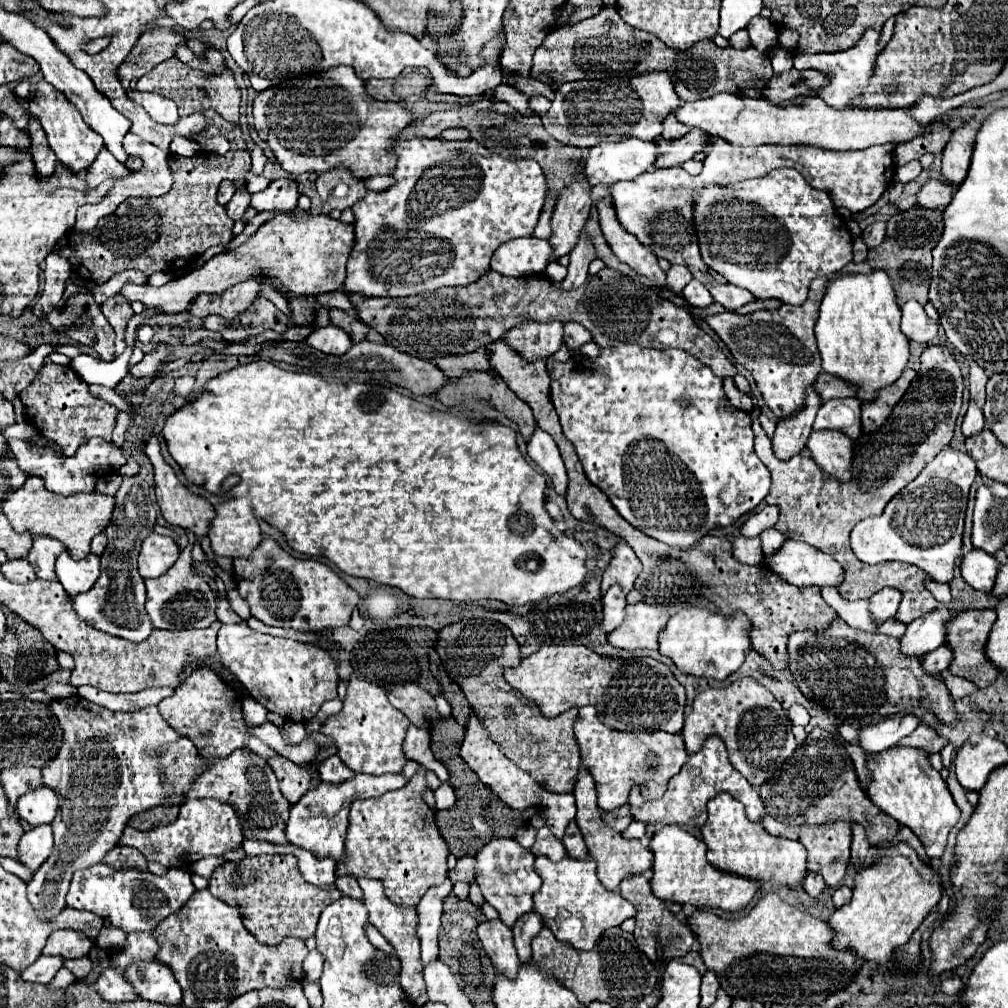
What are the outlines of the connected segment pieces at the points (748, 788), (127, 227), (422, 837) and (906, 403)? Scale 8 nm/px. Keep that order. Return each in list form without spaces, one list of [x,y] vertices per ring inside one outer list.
[[[708,737],[702,749],[688,755],[688,761],[684,763],[682,771],[670,779],[664,797],[650,801],[642,795],[640,785],[634,785],[630,791],[628,803],[632,807],[630,809],[632,817],[642,819],[644,823],[656,823],[656,825],[684,823],[684,825],[702,827],[706,821],[706,803],[722,791],[728,791],[746,807],[746,815],[750,817],[750,821],[760,821],[760,817],[766,815],[766,809],[758,797],[758,791],[728,761],[728,751],[726,751],[724,741],[720,737]]]
[[[246,149],[228,151],[226,155],[214,155],[200,151],[194,157],[170,157],[170,169],[174,171],[174,185],[172,189],[162,197],[136,197],[124,201],[110,217],[106,217],[92,233],[76,233],[70,231],[70,235],[64,235],[54,253],[60,253],[66,257],[72,265],[72,269],[86,281],[94,283],[106,283],[112,275],[126,271],[126,269],[138,269],[146,275],[152,273],[174,273],[180,267],[184,267],[194,257],[200,257],[206,249],[226,245],[234,237],[232,227],[234,221],[228,217],[226,207],[218,205],[218,185],[224,179],[242,179],[246,171],[250,171],[250,153]]]
[[[420,769],[404,787],[392,793],[354,801],[346,835],[346,859],[336,871],[352,877],[378,879],[390,901],[408,907],[416,907],[428,887],[442,883],[448,873],[448,847],[440,839],[434,811],[424,805],[422,791],[426,787],[428,783]]]
[[[932,345],[922,353],[922,369],[910,383],[906,395],[892,409],[892,415],[882,427],[872,433],[862,433],[854,441],[852,479],[848,483],[832,483],[828,475],[816,469],[814,461],[806,455],[794,455],[788,461],[780,461],[774,455],[772,443],[764,433],[758,417],[752,421],[756,437],[756,453],[772,473],[772,485],[766,495],[766,503],[780,507],[780,519],[776,529],[784,529],[790,539],[806,541],[808,545],[832,555],[844,567],[846,577],[838,587],[844,599],[872,597],[882,587],[896,587],[902,593],[922,591],[928,575],[916,565],[900,561],[884,561],[878,565],[862,563],[850,547],[850,529],[868,515],[880,515],[886,503],[904,489],[926,463],[934,459],[938,451],[950,445],[954,435],[956,417],[962,407],[962,373],[944,345]]]

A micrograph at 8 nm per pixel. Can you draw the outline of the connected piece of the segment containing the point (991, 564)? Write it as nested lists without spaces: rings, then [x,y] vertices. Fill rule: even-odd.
[[[974,549],[972,553],[964,555],[960,569],[962,569],[964,581],[970,587],[984,591],[984,593],[990,593],[994,589],[994,583],[996,583],[1000,561],[986,551]]]

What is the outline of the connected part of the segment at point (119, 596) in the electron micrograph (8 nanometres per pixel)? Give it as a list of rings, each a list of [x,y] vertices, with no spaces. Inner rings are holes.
[[[140,475],[124,479],[122,487],[116,493],[112,523],[106,529],[108,547],[112,547],[112,557],[104,559],[102,573],[98,581],[92,585],[92,589],[72,597],[72,609],[76,611],[76,615],[84,619],[88,625],[108,635],[124,637],[130,641],[144,641],[144,637],[152,633],[150,617],[144,611],[144,599],[146,599],[146,589],[142,583],[144,579],[138,573],[136,559],[142,541],[154,531],[154,521],[156,521],[154,517],[156,517],[156,509],[150,501],[148,483]]]

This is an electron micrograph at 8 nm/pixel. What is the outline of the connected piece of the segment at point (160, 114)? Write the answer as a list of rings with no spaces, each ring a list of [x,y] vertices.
[[[138,89],[128,91],[128,97],[142,105],[146,109],[146,113],[156,121],[156,123],[176,123],[180,119],[178,115],[178,107],[172,99],[166,99],[162,95],[156,95],[152,92],[142,92]]]

